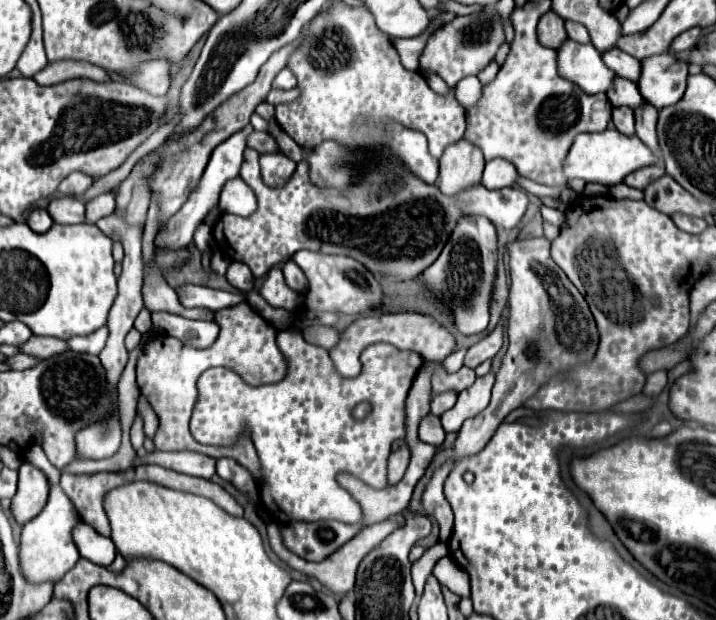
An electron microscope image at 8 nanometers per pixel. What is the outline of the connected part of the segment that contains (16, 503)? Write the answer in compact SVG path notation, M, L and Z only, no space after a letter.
M22 463L20 479L18 479L18 493L12 499L10 511L18 525L32 521L46 505L48 499L48 481L46 475L32 467L30 463Z

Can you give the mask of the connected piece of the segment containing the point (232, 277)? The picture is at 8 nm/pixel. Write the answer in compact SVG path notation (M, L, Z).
M230 263L228 267L228 283L240 291L250 291L252 285L254 285L254 277L252 277L252 271L244 265L244 263Z

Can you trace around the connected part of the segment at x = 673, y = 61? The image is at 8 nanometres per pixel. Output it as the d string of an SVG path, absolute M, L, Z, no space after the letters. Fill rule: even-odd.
M652 55L642 61L642 71L638 79L640 95L662 109L682 99L686 89L688 63L676 59L674 55Z

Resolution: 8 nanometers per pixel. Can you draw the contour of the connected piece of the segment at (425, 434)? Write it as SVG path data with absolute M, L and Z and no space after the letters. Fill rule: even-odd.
M426 415L422 421L420 421L420 427L418 427L418 439L422 443L432 443L434 447L440 447L442 441L444 441L444 429L440 425L440 417L436 415Z

